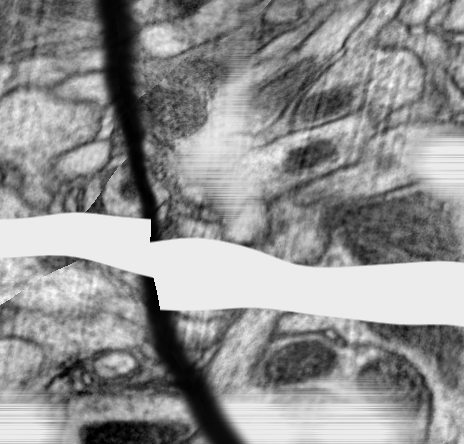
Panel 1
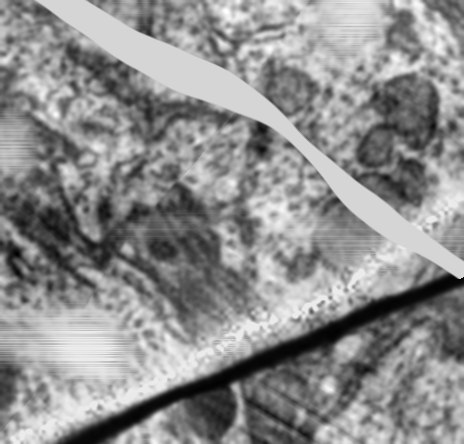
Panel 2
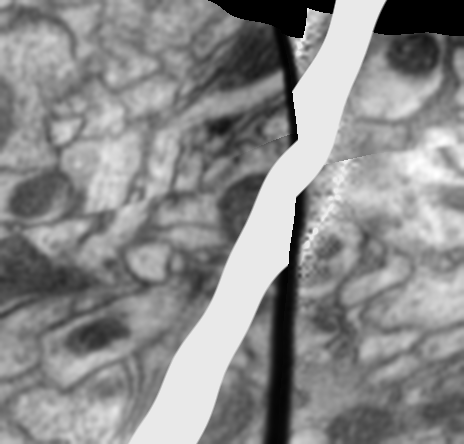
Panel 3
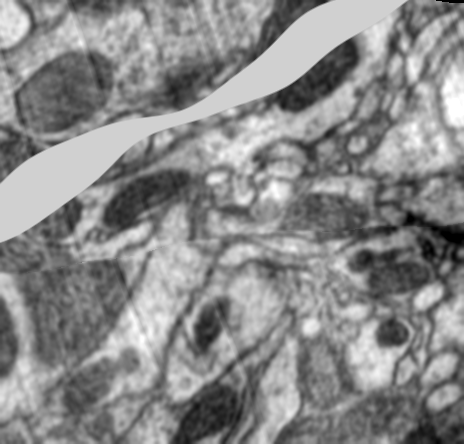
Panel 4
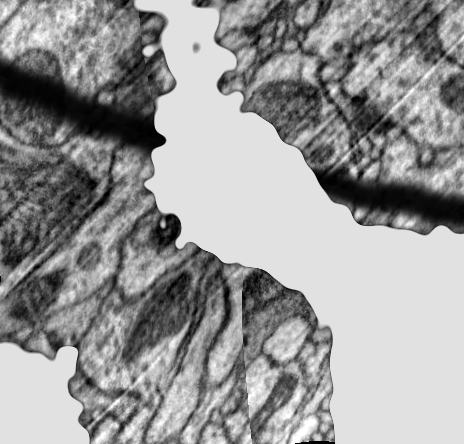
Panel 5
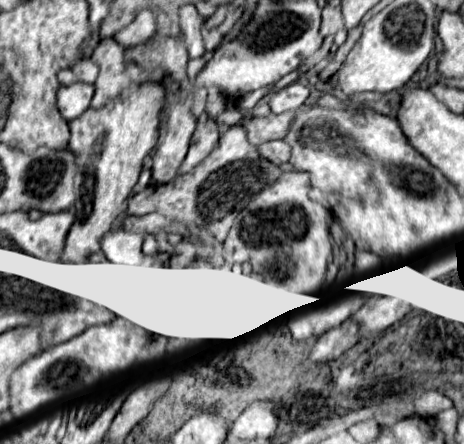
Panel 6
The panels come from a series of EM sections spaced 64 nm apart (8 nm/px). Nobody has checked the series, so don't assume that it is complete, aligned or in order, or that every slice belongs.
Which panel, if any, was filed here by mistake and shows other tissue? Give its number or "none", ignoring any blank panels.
2

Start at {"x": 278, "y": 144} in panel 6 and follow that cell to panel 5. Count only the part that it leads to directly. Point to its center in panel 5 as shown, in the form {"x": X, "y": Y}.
{"x": 331, "y": 71}

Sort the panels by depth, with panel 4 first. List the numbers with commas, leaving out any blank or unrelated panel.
4, 5, 1, 3, 6

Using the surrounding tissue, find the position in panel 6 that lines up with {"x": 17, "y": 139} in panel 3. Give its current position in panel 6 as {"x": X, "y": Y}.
{"x": 28, "y": 112}

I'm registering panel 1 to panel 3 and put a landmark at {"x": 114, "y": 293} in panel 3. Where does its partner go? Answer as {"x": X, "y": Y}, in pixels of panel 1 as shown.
{"x": 288, "y": 192}

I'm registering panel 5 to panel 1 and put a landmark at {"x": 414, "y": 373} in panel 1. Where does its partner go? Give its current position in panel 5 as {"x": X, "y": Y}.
{"x": 20, "y": 135}

